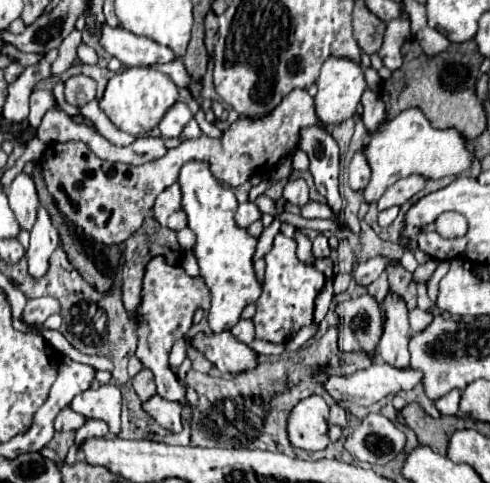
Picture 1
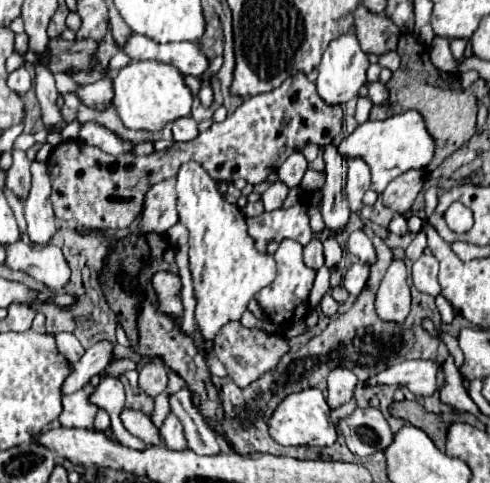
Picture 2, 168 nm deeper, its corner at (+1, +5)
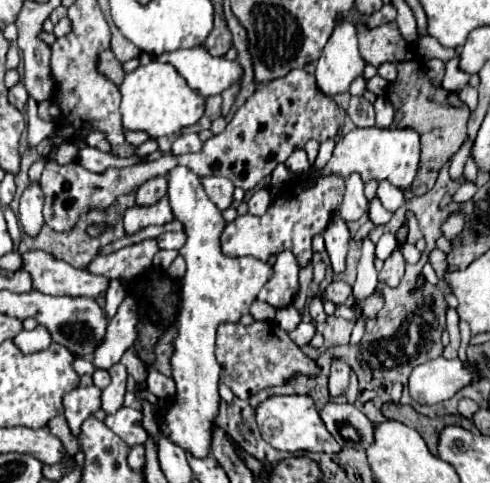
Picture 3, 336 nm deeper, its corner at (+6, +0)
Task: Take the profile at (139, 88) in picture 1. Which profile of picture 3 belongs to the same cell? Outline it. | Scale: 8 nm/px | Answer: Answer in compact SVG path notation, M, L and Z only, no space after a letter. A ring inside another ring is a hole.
M156 59L138 65L138 69L134 69L132 73L126 73L120 85L120 93L120 113L124 129L144 131L152 139L158 139L162 135L176 135L184 127L194 125L204 113L204 97L196 95L172 65L160 63Z

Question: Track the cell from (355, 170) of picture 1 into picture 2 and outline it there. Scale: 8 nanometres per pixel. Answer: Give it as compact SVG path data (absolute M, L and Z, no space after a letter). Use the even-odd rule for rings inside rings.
M359 158L349 160L347 166L349 166L347 184L345 184L347 200L351 206L351 212L359 212L363 208L363 194L369 190L369 184L371 184L369 166Z

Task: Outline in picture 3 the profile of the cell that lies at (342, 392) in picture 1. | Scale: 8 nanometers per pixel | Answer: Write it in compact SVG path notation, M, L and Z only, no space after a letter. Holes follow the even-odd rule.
M432 359L416 365L408 379L408 391L420 405L436 405L450 399L458 389L466 387L472 379L472 371L466 369L460 359Z

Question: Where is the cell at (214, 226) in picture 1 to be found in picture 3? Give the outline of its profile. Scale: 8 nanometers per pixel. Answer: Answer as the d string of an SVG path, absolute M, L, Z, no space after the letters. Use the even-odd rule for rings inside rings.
M174 167L168 173L168 199L174 213L174 219L184 225L186 231L186 245L180 249L180 255L186 261L186 275L182 277L182 311L178 319L178 337L174 341L174 355L172 355L172 379L176 381L176 397L170 405L170 409L164 415L164 421L160 423L160 431L168 435L176 445L180 445L186 451L192 451L196 457L206 457L210 449L210 429L218 415L218 381L220 381L220 365L214 357L214 337L220 323L232 321L236 323L244 313L248 313L250 303L256 299L264 283L272 277L272 265L262 263L260 259L252 257L228 257L222 253L220 247L220 235L226 227L226 221L220 213L220 209L208 199L202 181L196 173L192 173L188 167Z

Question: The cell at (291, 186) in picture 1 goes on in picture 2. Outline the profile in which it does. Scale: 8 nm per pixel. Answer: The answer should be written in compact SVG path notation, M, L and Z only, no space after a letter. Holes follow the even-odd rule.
M295 152L295 154L291 154L291 156L283 162L283 166L277 170L277 176L279 176L279 180L283 180L289 188L297 188L297 186L301 184L301 178L303 178L305 170L307 170L307 160L305 160L305 156L303 156L301 152Z

